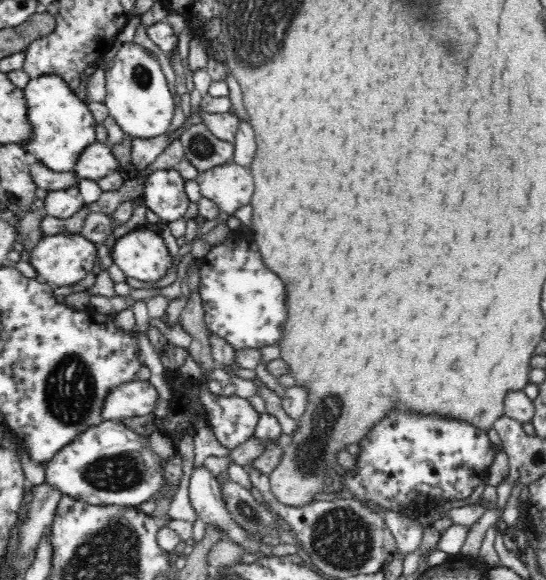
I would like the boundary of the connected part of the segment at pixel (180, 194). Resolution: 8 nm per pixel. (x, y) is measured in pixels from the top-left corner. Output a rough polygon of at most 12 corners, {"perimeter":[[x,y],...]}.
{"perimeter":[[177,169],[152,170],[139,198],[159,222],[190,206]]}

